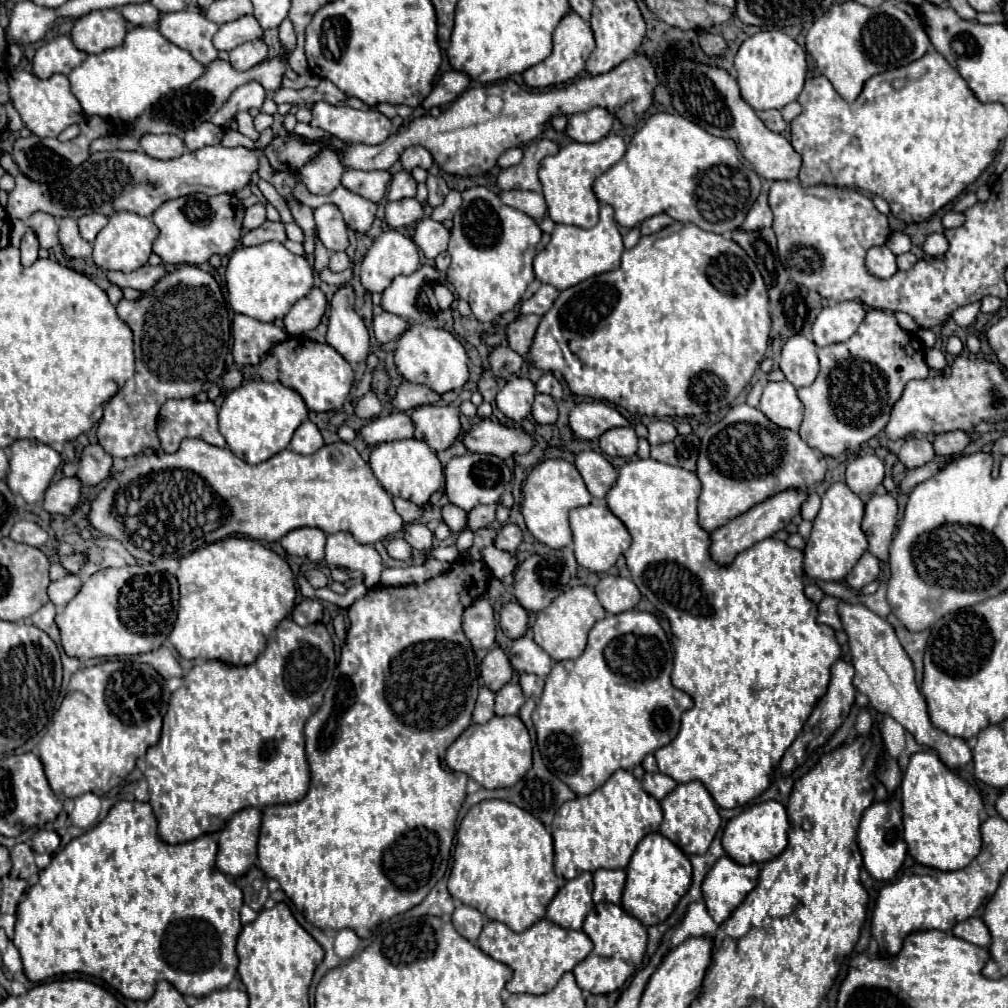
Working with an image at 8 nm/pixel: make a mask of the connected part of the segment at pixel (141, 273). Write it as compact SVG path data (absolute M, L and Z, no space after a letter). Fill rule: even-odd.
M163 263L157 265L157 267L145 265L145 267L139 267L137 271L131 271L131 273L107 271L107 277L109 277L111 283L115 283L121 289L131 287L131 289L137 289L137 291L149 291L165 275L167 275L167 269L165 269Z

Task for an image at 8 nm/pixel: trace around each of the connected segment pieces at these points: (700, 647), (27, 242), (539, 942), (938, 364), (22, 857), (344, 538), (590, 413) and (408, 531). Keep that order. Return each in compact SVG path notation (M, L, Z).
M633 459L633 461L625 463L623 467L619 467L617 481L607 491L605 501L607 501L609 511L617 519L621 519L621 523L627 527L627 531L633 537L633 543L627 549L625 559L627 559L627 567L633 575L635 585L661 613L667 615L667 619L671 623L671 631L673 631L671 643L673 643L673 651L675 651L675 669L671 673L673 685L683 689L685 693L689 693L693 697L693 707L689 711L685 711L683 717L681 717L679 735L669 745L655 751L659 771L663 775L669 775L677 783L701 781L707 787L707 791L711 793L713 801L721 809L735 809L735 807L743 807L749 801L757 799L771 785L773 771L779 765L783 753L789 749L789 745L795 741L797 733L803 729L803 725L805 725L807 717L811 715L811 711L815 709L819 697L823 697L823 693L827 691L829 677L831 677L831 665L839 659L841 647L835 639L835 631L829 625L817 625L817 605L813 601L809 601L803 593L803 553L799 549L791 549L783 541L777 541L777 539L763 539L763 541L755 543L753 547L741 551L731 565L721 567L711 559L711 555L709 555L709 533L703 531L697 523L699 493L701 493L701 481L695 473L667 465L667 463L661 463L661 461L655 461L655 459Z
M27 231L21 237L21 263L33 265L37 261L37 251L39 251L39 243L35 241L35 233Z
M547 919L537 921L523 933L515 933L505 923L499 921L487 921L477 939L477 945L483 953L491 955L495 961L501 961L513 969L513 977L505 985L509 993L531 995L543 995L551 991L563 973L573 971L573 967L593 951L593 943L583 931L563 929Z
M927 349L927 351L925 351L925 363L927 363L931 369L937 369L937 371L941 371L941 369L947 365L945 355L943 355L939 349Z
M19 843L11 849L11 863L13 863L13 873L19 879L29 879L31 875L37 873L37 867L33 863L33 851L27 843Z
M335 533L327 537L325 561L335 567L357 569L365 575L365 585L373 589L379 583L383 563L373 545L359 545L351 533Z
M589 401L579 403L569 413L571 431L581 439L599 439L605 431L613 427L631 427L631 423L611 405L603 401Z
M411 523L403 531L403 539L417 551L429 551L433 547L433 533L423 523Z

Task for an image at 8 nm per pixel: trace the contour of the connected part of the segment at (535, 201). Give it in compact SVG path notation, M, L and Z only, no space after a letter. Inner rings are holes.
M503 191L499 197L505 205L519 209L537 221L547 213L547 205L545 205L545 199L541 193L535 193L535 191Z

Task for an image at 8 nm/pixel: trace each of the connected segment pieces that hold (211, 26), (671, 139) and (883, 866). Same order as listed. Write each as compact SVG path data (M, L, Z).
M184 9L165 13L159 19L157 29L173 45L187 49L199 63L209 65L217 59L217 49L213 47L211 39L217 33L219 25L207 21L207 17L200 10Z
M669 113L651 115L645 125L633 135L623 159L593 183L595 197L599 199L599 203L607 203L615 209L615 221L621 227L631 229L643 223L647 217L667 213L679 223L693 223L703 231L721 235L739 229L747 211L755 203L759 189L761 183L757 173L745 171L745 165L739 159L739 151L731 139L709 135L699 125Z
M887 799L883 803L873 803L861 819L857 843L863 857L863 867L875 877L877 881L891 881L899 867L905 861L907 845L903 841L903 821L901 821L901 805L897 799Z

